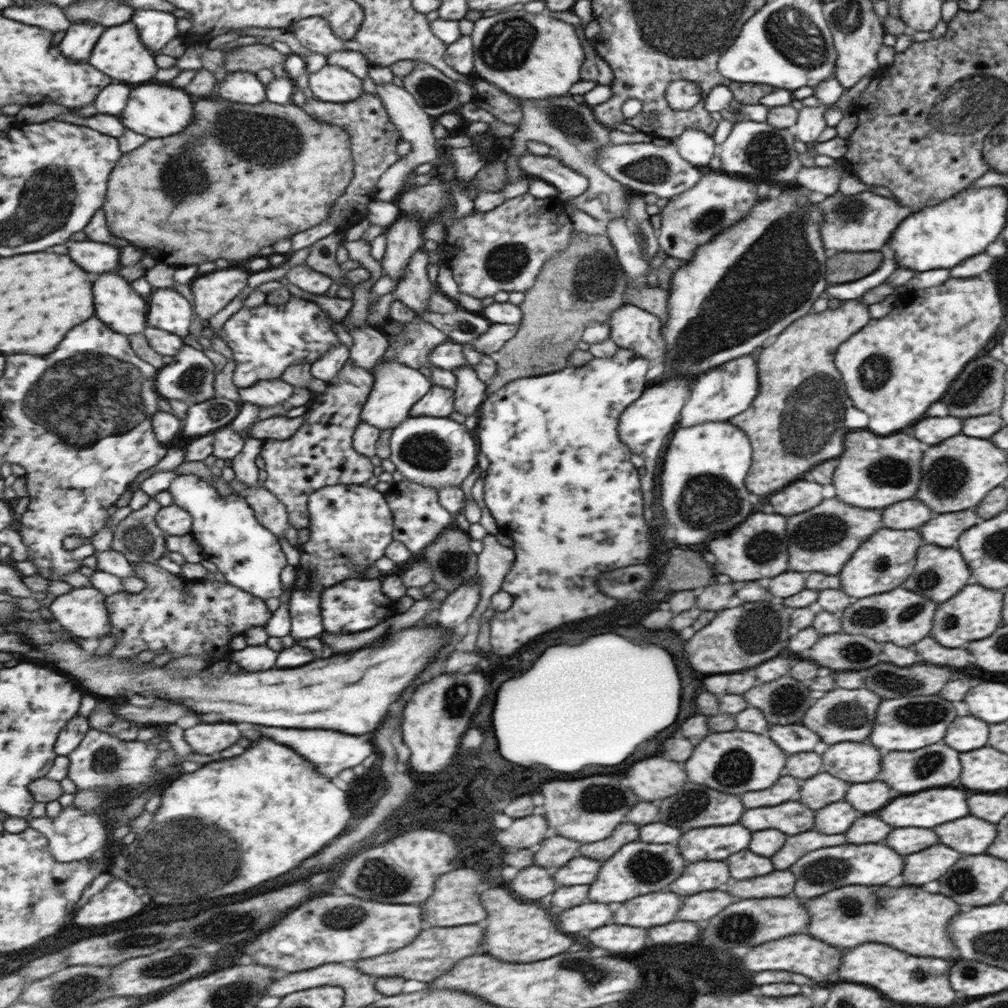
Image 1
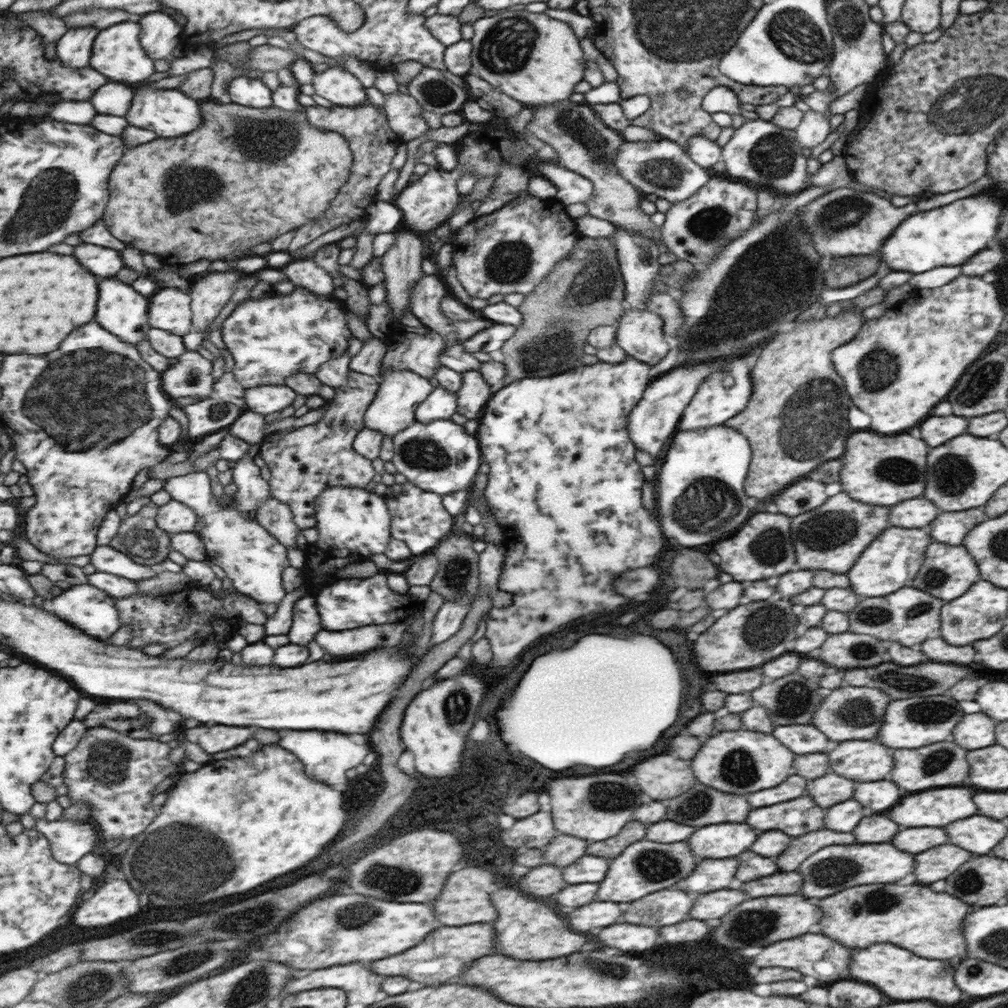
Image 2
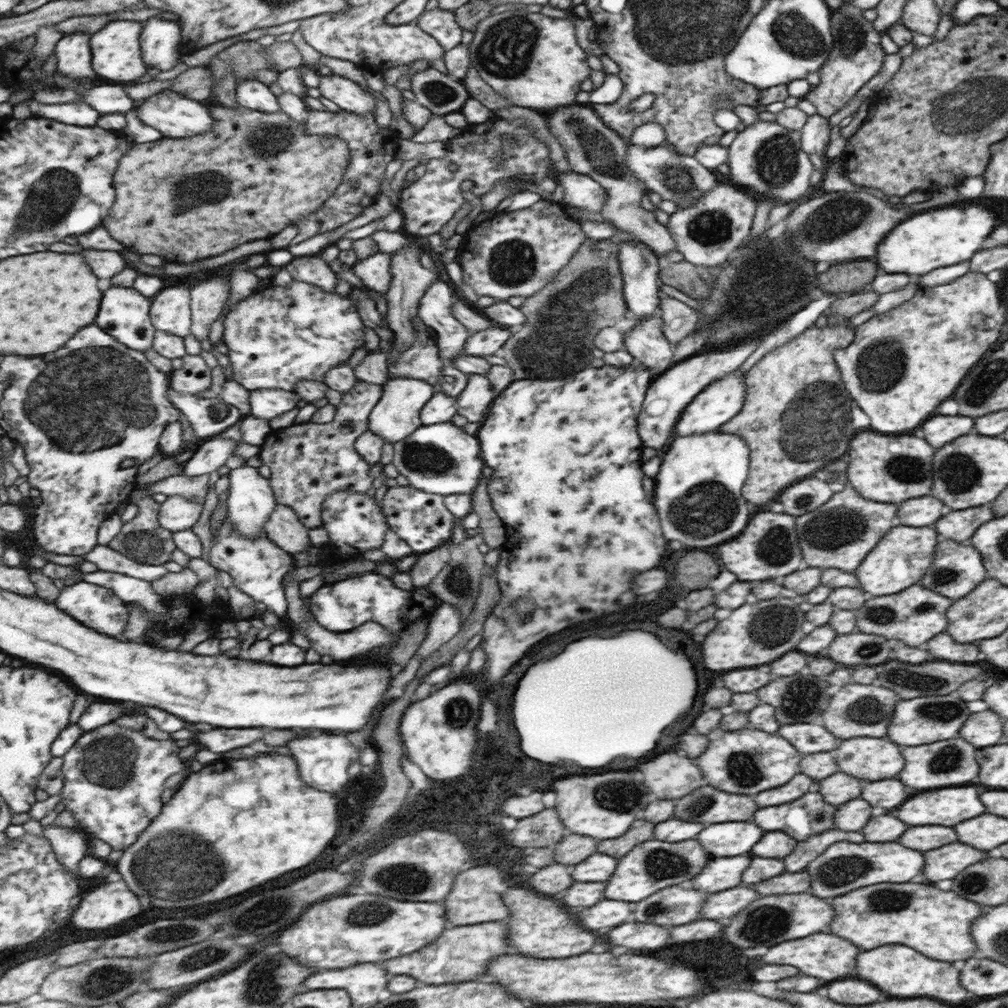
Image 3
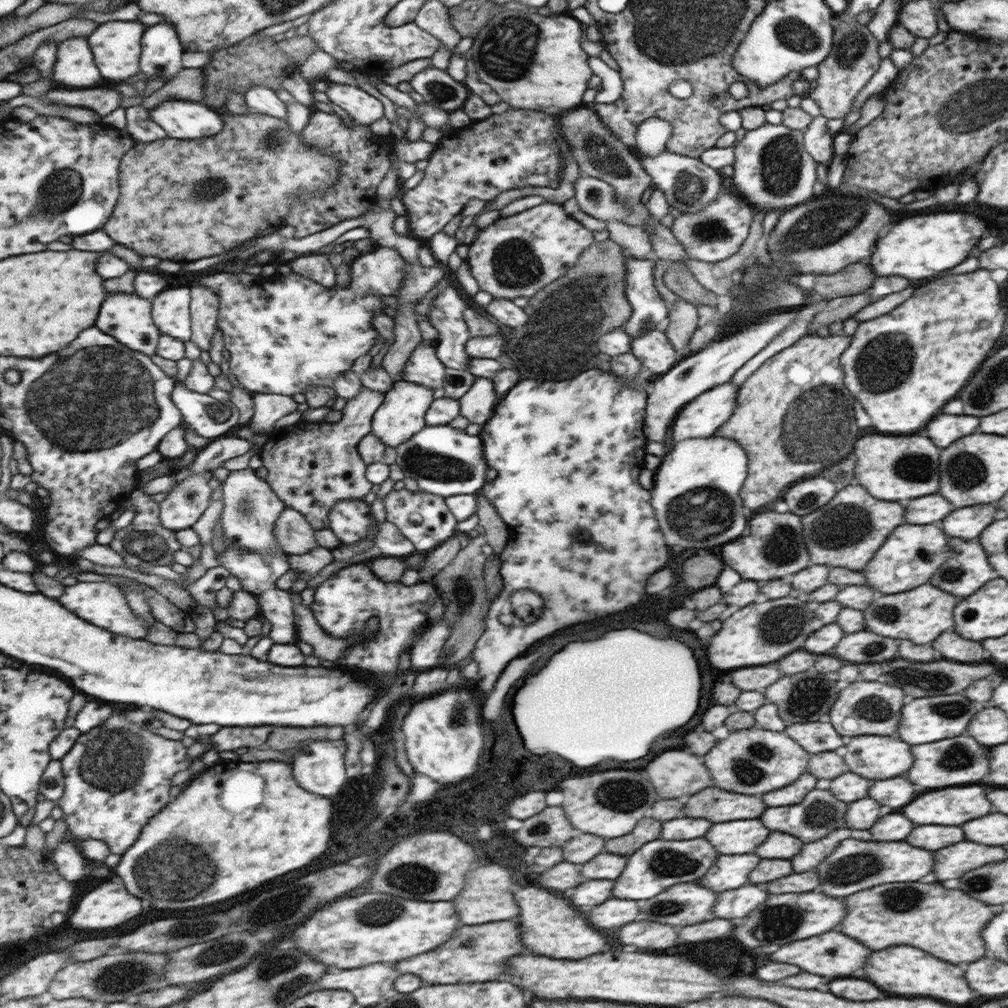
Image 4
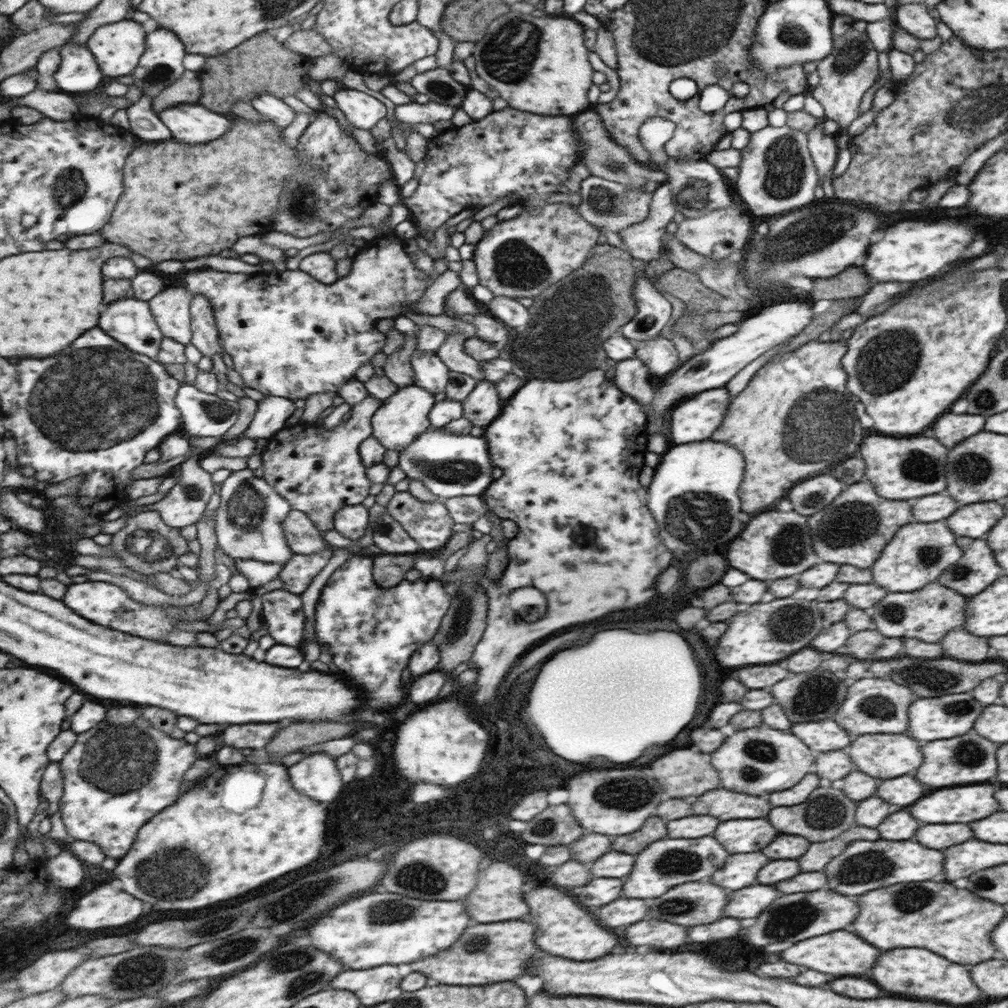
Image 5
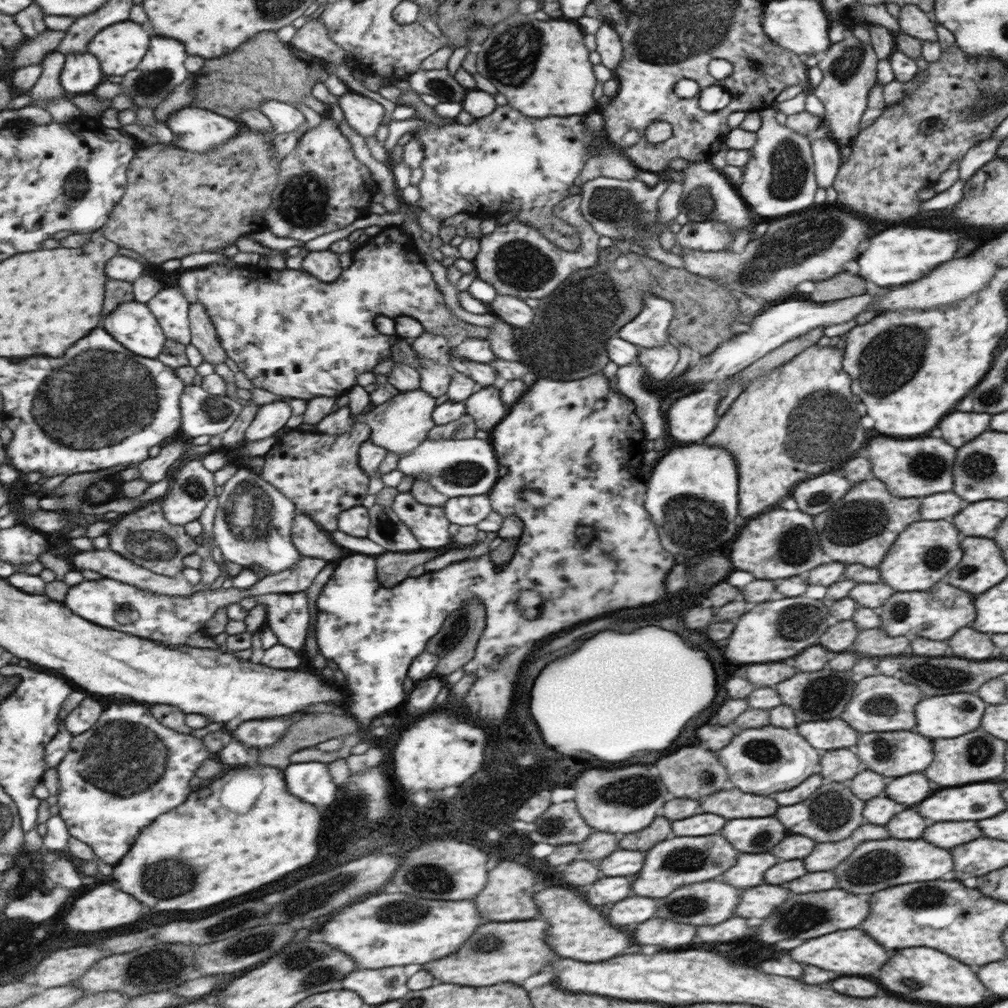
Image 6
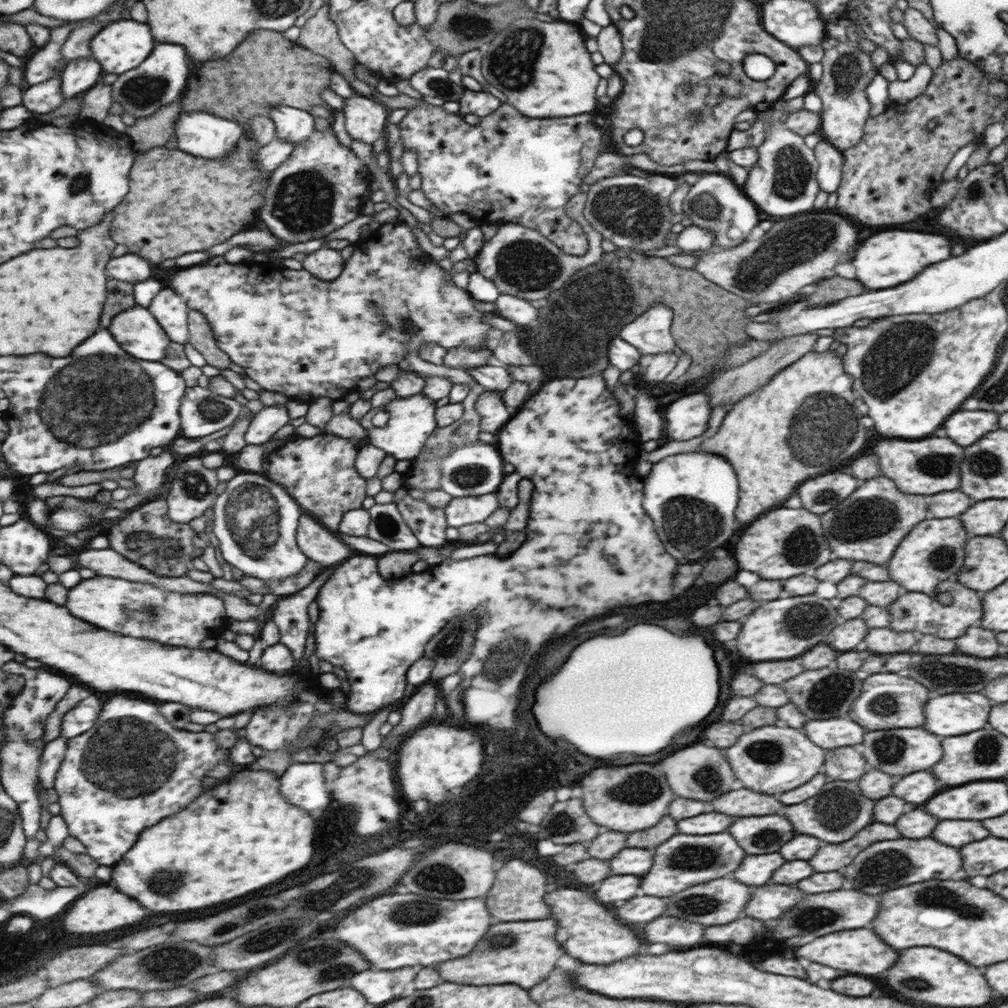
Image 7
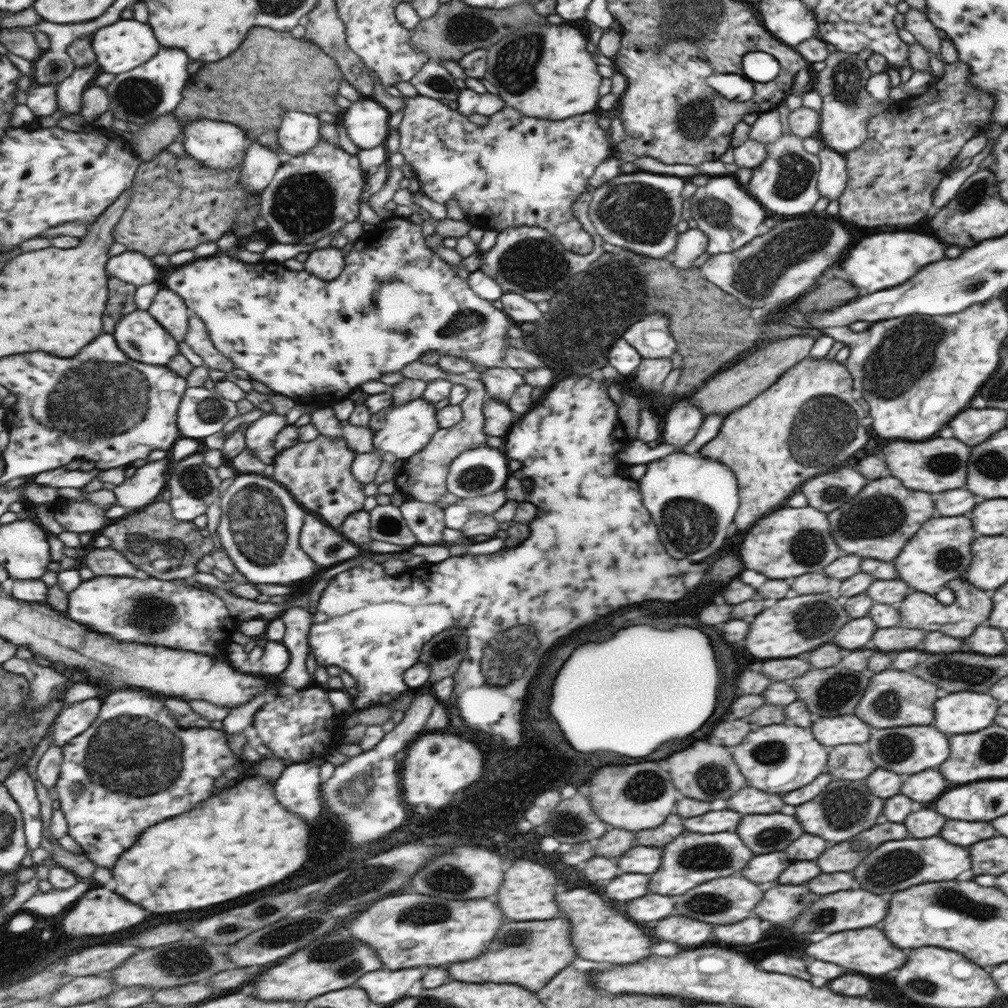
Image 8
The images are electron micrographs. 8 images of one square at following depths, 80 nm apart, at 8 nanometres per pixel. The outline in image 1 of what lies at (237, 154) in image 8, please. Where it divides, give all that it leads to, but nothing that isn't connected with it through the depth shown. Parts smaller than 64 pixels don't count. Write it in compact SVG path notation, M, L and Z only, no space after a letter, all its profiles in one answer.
M150 82L131 92L131 100L129 100L127 108L118 117L123 118L126 128L144 134L150 139L165 138L165 136L183 132L189 124L192 124L195 114L193 112L194 104L193 98L183 89L161 86L161 82L159 84Z

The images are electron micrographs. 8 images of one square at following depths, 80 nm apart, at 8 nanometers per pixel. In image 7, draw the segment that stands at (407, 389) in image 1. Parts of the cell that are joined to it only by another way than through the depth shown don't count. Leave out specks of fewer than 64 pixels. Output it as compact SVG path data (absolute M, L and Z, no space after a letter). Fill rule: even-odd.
M422 393L407 398L398 397L383 407L372 408L360 420L360 423L368 430L368 437L372 445L386 450L389 455L393 455L399 461L418 457L425 448L430 434L438 428L437 422L433 422L433 401ZM381 410L388 413L389 419L382 427L373 426L373 416Z

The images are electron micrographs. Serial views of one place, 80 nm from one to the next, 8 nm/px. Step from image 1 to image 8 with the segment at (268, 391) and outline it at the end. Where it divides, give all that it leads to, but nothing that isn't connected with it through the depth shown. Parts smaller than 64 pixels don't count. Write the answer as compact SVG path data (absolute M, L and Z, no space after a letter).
M276 412L264 413L246 429L246 443L254 450L259 458L268 463L279 453L276 449L278 434L288 425L286 415Z

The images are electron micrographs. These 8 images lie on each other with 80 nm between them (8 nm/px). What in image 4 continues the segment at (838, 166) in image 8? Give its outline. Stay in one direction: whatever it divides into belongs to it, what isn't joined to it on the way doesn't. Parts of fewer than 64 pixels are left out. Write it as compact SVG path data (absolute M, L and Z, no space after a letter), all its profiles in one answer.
M823 115L813 117L803 129L803 147L815 162L828 166L833 154L833 134L825 126Z

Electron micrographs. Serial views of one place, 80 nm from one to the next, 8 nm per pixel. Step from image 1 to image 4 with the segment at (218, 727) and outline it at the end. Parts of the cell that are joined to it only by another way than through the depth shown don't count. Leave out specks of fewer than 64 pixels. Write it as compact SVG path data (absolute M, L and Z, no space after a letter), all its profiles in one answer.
M257 726L257 728L221 728L217 734L211 736L213 746L219 752L225 750L237 750L237 748L253 748L261 746L269 734L273 732L273 726Z

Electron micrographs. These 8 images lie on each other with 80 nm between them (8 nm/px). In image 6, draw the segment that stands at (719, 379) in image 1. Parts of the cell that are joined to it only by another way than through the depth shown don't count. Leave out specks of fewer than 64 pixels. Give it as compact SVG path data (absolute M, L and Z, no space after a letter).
M719 390L699 391L695 392L695 394L689 394L689 396L683 396L677 402L673 399L671 399L671 402L667 402L663 408L667 414L667 432L669 432L672 440L675 440L675 442L695 443L706 438L718 421L717 416L715 416L715 409L722 397L723 394Z

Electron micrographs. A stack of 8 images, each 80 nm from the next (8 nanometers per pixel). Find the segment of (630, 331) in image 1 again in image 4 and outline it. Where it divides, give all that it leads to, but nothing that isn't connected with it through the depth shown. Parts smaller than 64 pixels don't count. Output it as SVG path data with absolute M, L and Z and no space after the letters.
M655 329L630 337L629 351L649 373L666 373L680 359L664 332Z

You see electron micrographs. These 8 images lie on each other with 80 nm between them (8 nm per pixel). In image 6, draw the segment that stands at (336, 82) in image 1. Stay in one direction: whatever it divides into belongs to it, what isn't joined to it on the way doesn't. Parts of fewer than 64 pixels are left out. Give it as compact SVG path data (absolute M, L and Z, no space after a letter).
M348 91L340 96L338 104L347 122L361 136L375 136L385 120L385 108L377 100Z

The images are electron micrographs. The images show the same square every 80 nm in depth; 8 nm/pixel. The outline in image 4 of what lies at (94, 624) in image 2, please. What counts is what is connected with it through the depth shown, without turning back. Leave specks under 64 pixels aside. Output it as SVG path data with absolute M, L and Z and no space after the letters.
M79 582L75 586L69 586L65 590L65 594L59 598L59 602L63 602L63 606L67 606L71 612L79 614L79 618L87 620L87 622L95 623L111 633L123 635L133 639L144 639L147 636L154 620L144 620L140 616L136 616L131 610L127 594L119 587L110 582Z

